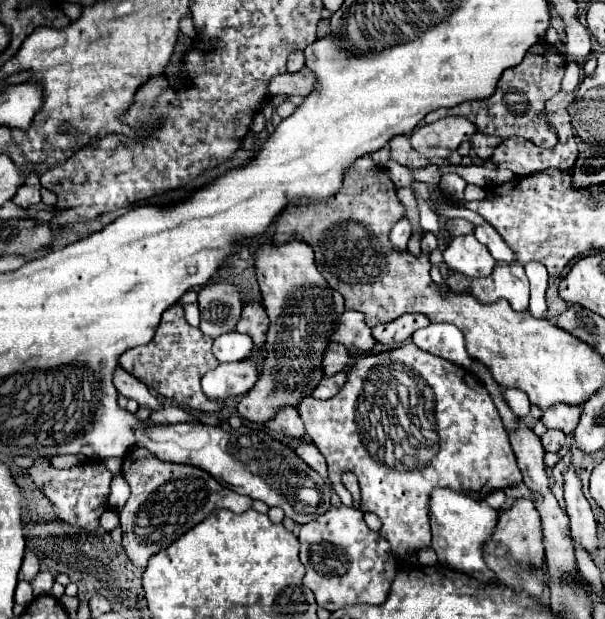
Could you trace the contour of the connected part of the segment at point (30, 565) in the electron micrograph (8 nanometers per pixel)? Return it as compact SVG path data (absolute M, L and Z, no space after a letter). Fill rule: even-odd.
M27 551L25 559L23 559L23 565L19 569L19 579L31 581L37 573L39 573L39 559L37 559L37 555L33 551Z

